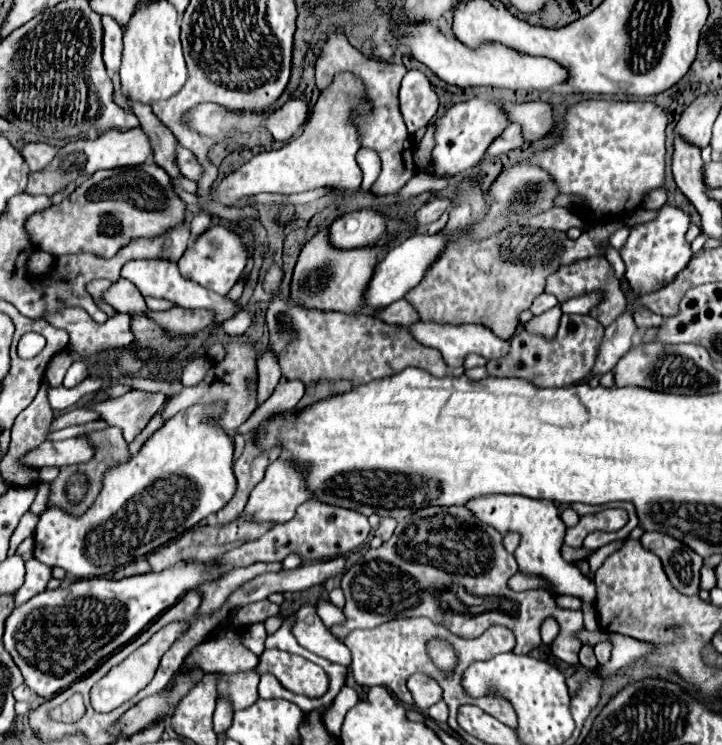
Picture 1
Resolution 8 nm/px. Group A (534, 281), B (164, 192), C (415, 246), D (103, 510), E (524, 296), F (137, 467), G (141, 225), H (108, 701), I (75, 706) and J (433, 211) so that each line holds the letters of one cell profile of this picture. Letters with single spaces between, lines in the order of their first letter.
A E
B G
C
D F
H
I
J

